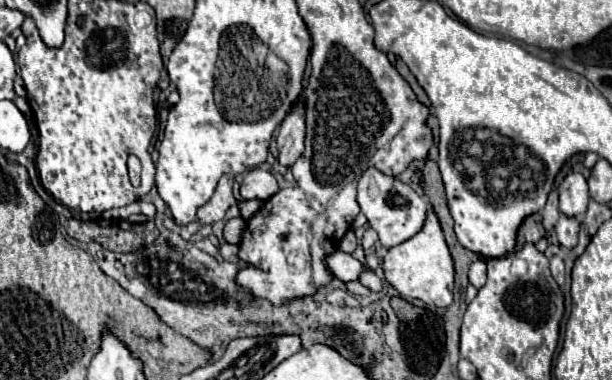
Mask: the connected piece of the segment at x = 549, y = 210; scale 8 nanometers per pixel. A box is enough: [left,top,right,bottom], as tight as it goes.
[541,190,559,230]

